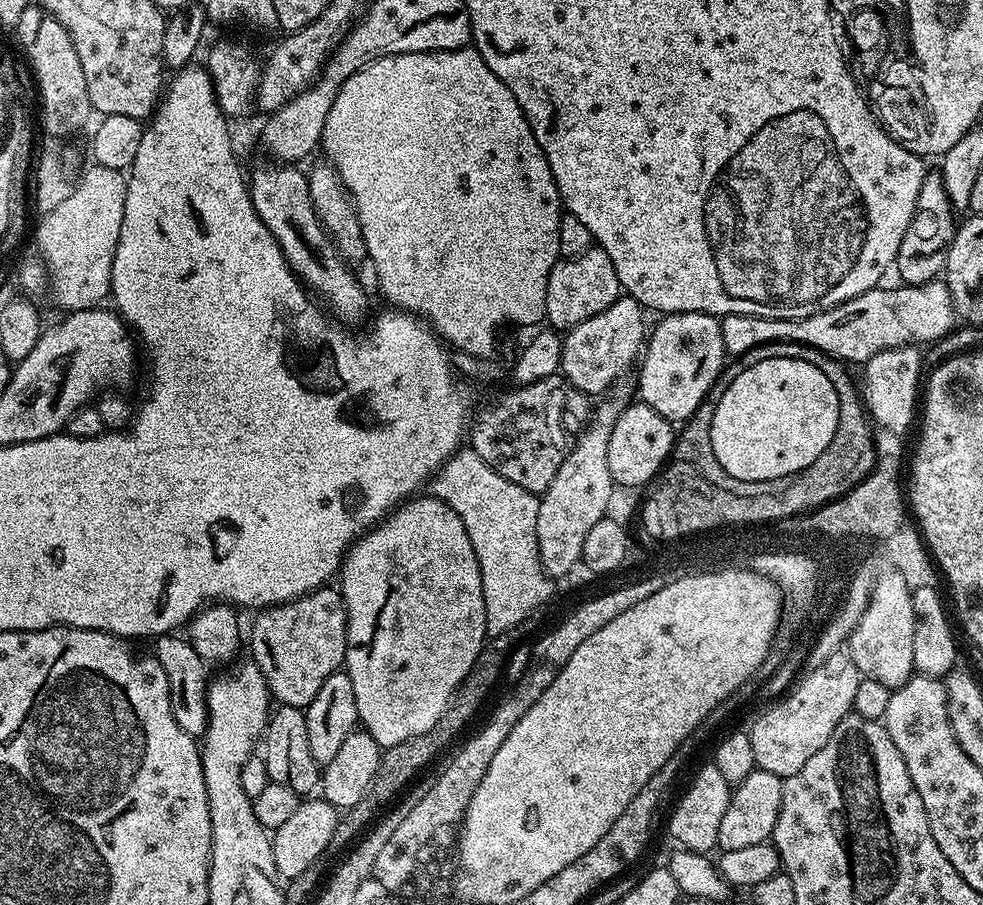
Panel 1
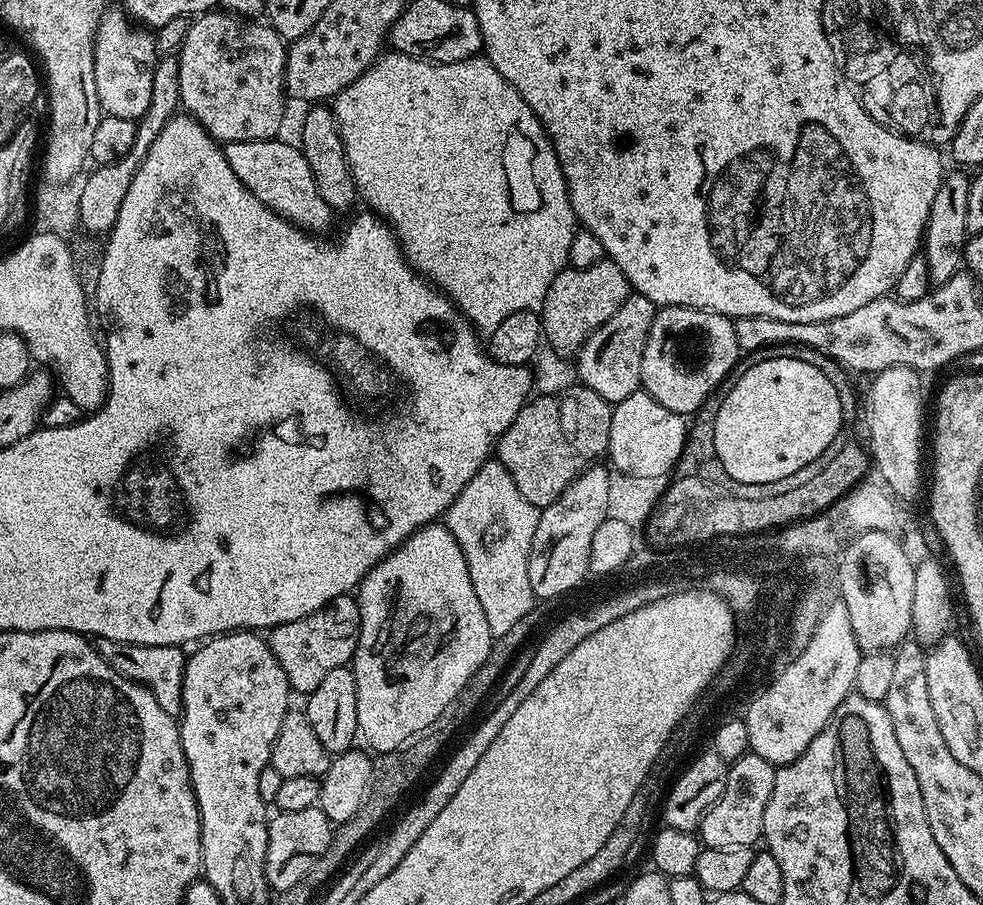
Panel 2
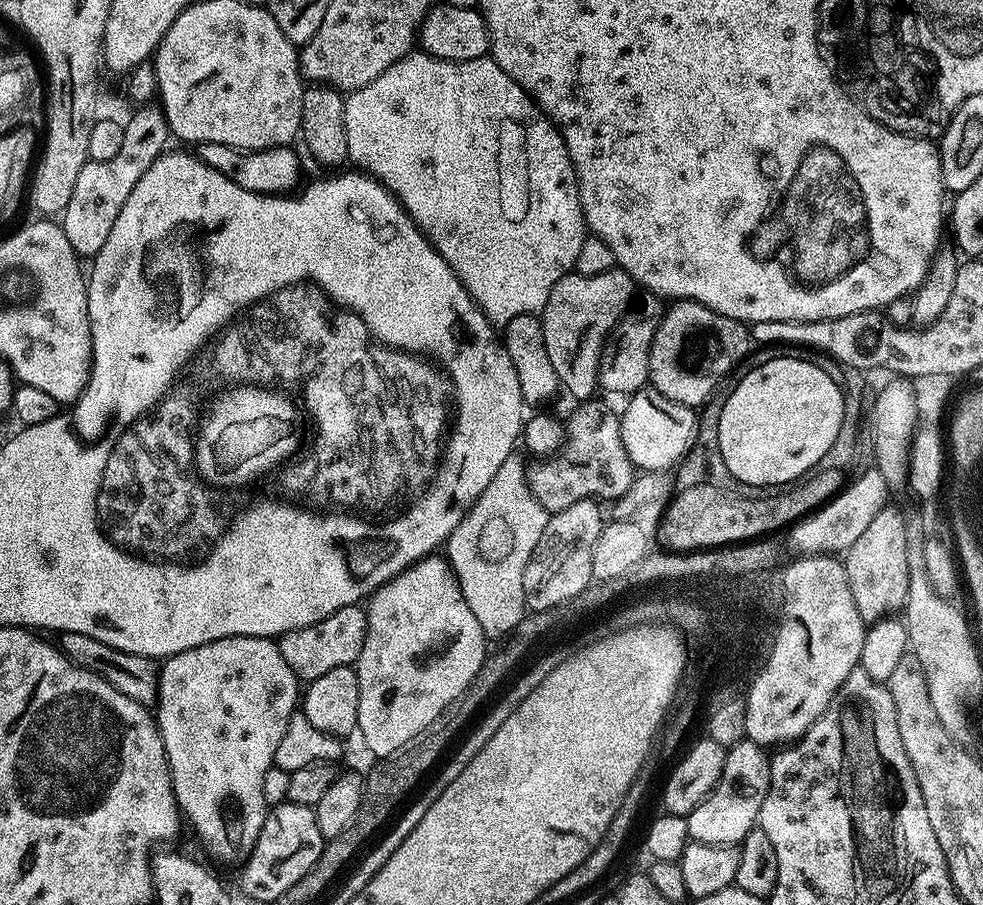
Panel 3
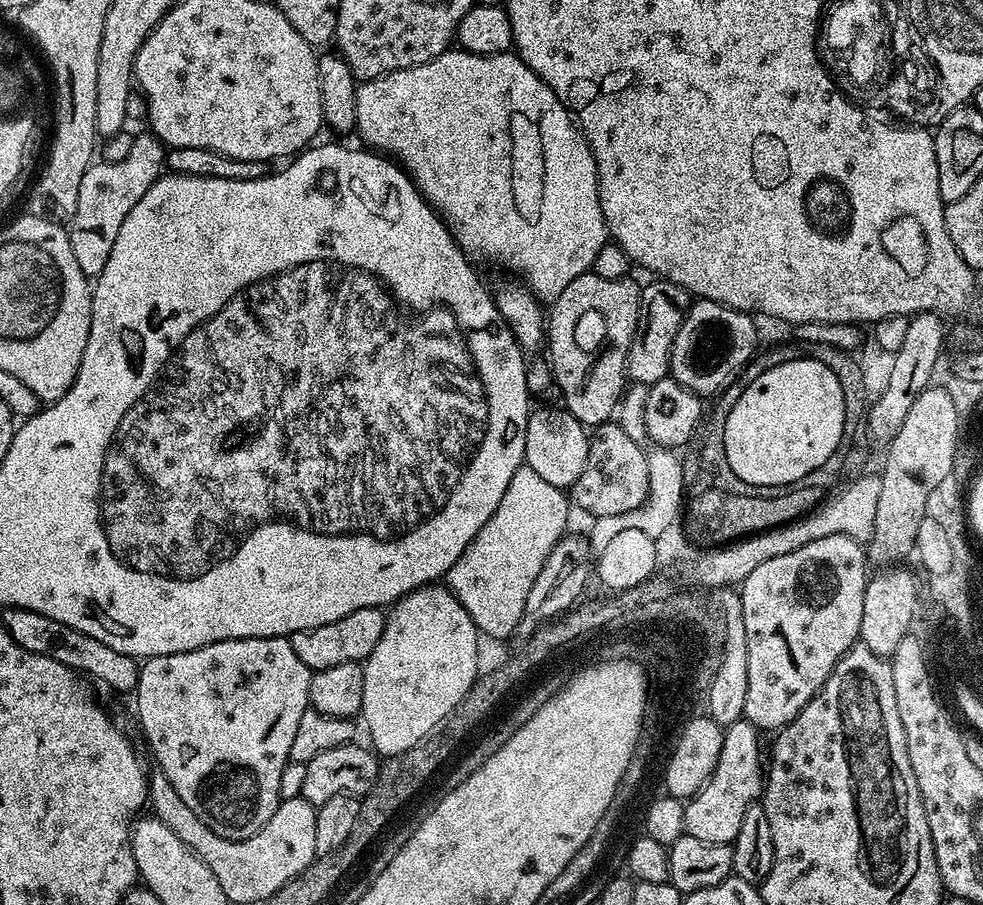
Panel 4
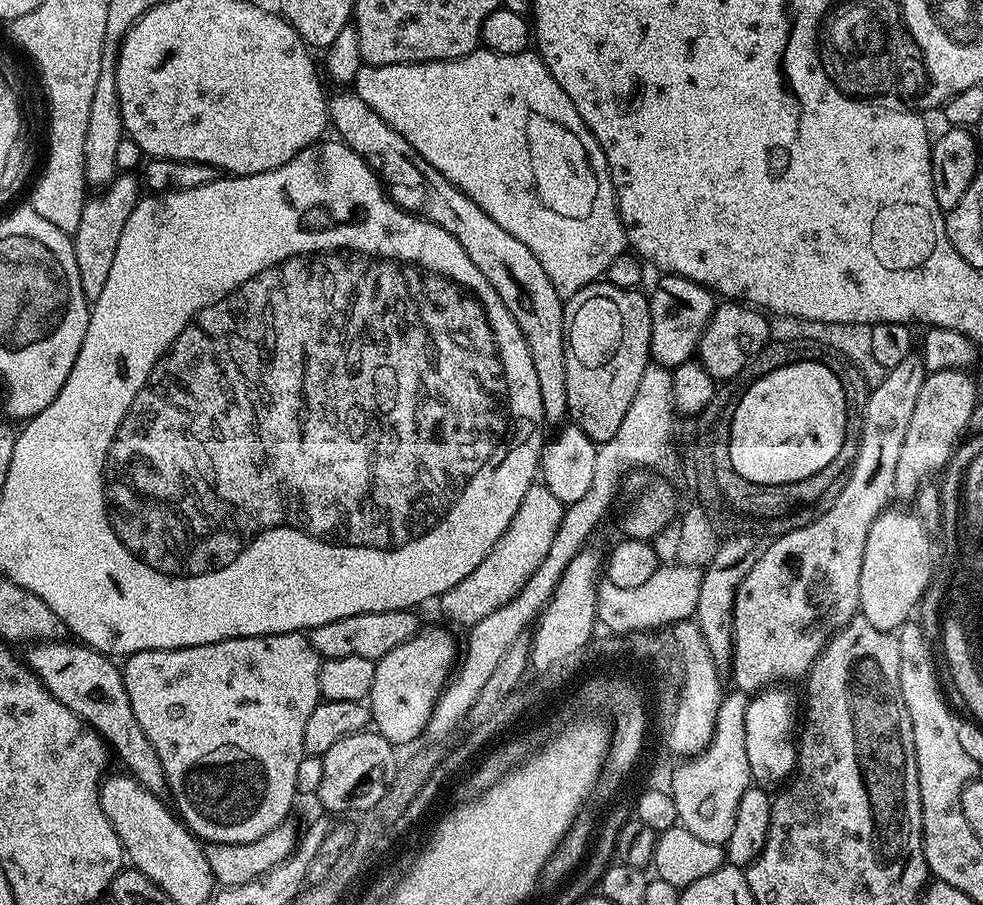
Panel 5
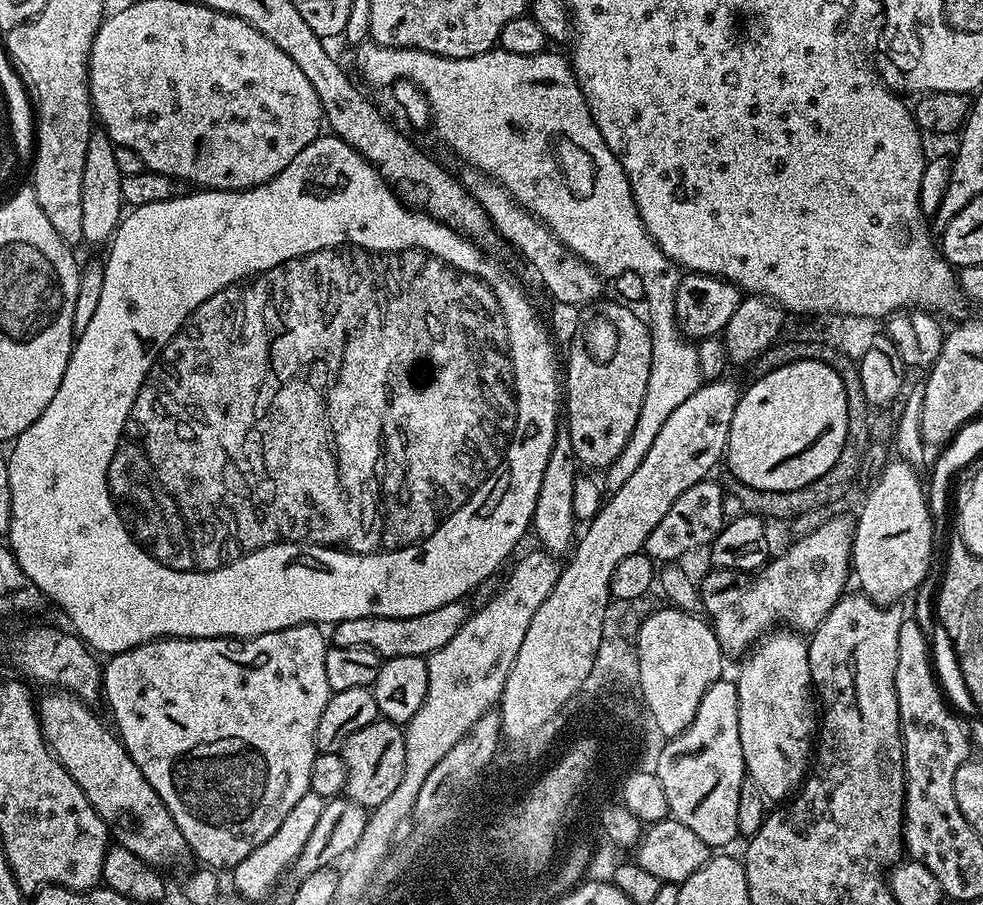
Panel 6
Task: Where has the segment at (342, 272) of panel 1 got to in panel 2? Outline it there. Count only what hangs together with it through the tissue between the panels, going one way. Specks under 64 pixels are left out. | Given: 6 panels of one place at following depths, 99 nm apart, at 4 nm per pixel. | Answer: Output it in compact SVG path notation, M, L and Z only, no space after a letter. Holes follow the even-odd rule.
M284 138L234 140L225 143L222 151L230 162L230 170L238 174L246 190L250 190L258 202L309 234L324 234L332 224L334 213L330 206L326 206L322 194L318 194L314 174L310 174L310 162L306 162L303 151L292 144L287 144Z

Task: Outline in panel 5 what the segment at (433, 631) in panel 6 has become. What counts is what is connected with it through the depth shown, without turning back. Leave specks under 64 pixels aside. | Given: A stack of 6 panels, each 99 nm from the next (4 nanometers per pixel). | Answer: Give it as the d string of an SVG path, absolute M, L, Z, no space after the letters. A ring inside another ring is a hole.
M412 610L354 614L350 618L338 618L334 622L326 622L322 626L311 629L307 633L307 638L314 651L324 660L357 656L377 661L390 654L394 646L402 646L402 642L406 642L420 631L422 621L416 615L417 613Z

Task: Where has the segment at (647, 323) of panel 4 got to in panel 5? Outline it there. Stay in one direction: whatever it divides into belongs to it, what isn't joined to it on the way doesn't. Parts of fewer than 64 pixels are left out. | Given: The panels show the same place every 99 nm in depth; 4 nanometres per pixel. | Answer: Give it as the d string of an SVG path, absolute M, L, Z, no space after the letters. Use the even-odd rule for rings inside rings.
M664 274L659 278L661 280L653 286L652 292L647 293L648 309L652 319L650 356L660 367L671 370L693 359L700 342L700 335L710 322L718 300L709 289L703 288L693 280L671 274Z

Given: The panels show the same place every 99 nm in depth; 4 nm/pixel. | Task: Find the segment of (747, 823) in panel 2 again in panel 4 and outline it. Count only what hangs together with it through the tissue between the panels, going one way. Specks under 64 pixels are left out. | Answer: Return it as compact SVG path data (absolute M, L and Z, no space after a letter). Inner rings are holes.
M748 720L734 722L724 729L722 754L718 754L718 766L714 774L684 806L684 826L687 835L702 838L702 842L731 844L742 826L742 818L752 804L761 799L766 783L766 768L760 765L761 733Z

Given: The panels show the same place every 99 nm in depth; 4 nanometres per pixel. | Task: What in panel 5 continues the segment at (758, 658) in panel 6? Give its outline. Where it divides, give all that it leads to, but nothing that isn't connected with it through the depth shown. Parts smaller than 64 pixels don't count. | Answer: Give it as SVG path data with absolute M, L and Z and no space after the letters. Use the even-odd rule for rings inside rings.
M776 686L771 690L761 691L753 695L746 706L746 758L750 758L752 779L760 786L780 786L795 773L796 770L796 745L797 737L794 733L798 728L798 704L787 692L787 687Z

